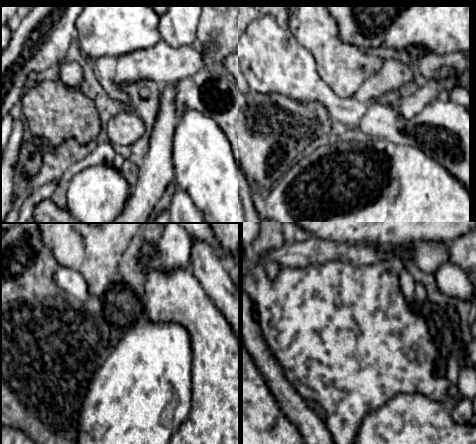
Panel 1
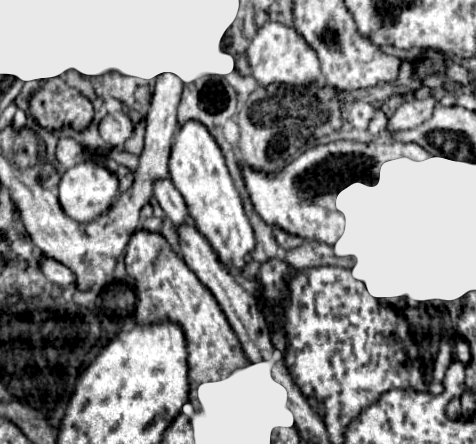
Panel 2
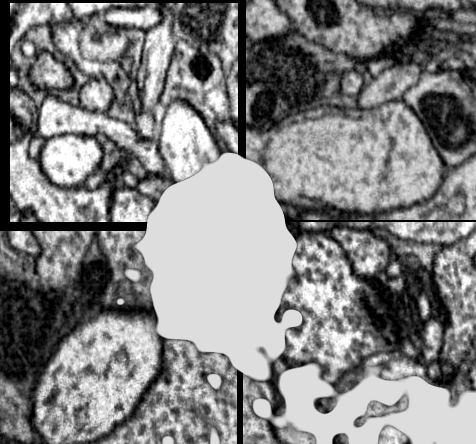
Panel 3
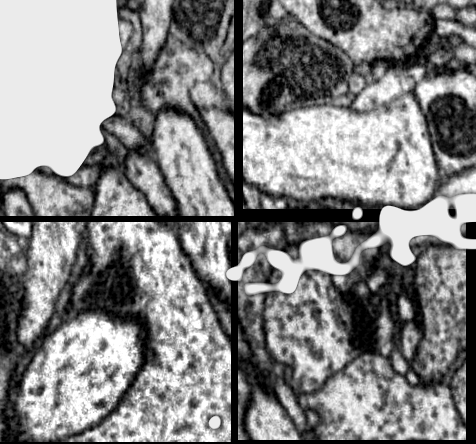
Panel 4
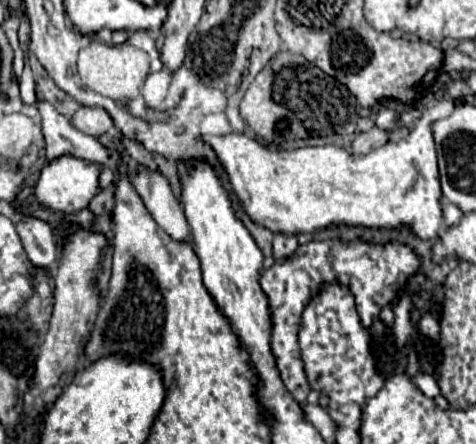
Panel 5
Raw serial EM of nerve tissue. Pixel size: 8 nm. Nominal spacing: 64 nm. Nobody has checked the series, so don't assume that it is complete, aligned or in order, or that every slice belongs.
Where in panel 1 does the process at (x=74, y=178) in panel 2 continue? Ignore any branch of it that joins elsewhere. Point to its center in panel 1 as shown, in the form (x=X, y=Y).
(x=97, y=197)

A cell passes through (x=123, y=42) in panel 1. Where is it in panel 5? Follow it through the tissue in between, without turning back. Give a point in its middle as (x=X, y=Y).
(x=93, y=0)

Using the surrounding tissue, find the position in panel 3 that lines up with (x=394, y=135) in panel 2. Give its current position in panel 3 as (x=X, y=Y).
(x=380, y=100)

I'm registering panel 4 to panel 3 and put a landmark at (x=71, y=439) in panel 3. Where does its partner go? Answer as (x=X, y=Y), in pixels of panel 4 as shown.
(x=61, y=428)

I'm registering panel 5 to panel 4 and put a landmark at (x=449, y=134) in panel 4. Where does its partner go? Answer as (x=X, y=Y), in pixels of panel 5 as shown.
(x=460, y=168)

